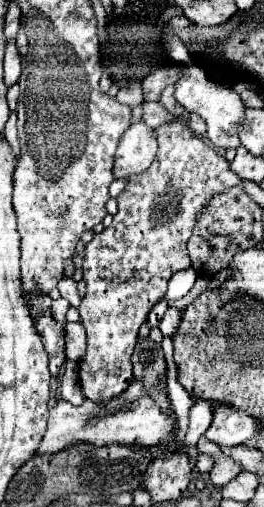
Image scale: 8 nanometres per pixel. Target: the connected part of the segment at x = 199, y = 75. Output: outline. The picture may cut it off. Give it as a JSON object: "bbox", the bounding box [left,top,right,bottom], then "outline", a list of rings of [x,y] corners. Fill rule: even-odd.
{"bbox":[176,66,246,150],"outline":[[[184,66],[182,78],[176,82],[176,100],[188,112],[196,112],[196,114],[200,114],[204,118],[204,122],[208,124],[206,138],[216,148],[228,150],[228,148],[238,148],[240,146],[238,124],[242,124],[242,116],[244,116],[246,106],[242,104],[242,100],[240,100],[236,90],[224,88],[224,86],[216,86],[214,82],[210,82],[208,74],[200,66]]]}

